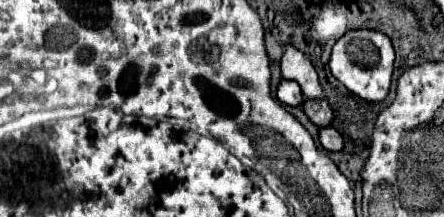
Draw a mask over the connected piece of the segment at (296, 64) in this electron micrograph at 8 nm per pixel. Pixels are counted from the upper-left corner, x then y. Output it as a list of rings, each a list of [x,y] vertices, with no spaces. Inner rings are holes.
[[[285,46],[283,58],[281,58],[281,74],[283,74],[283,78],[297,82],[301,86],[305,98],[325,100],[325,92],[319,84],[319,76],[315,72],[311,60],[305,54],[301,54],[297,48]]]

